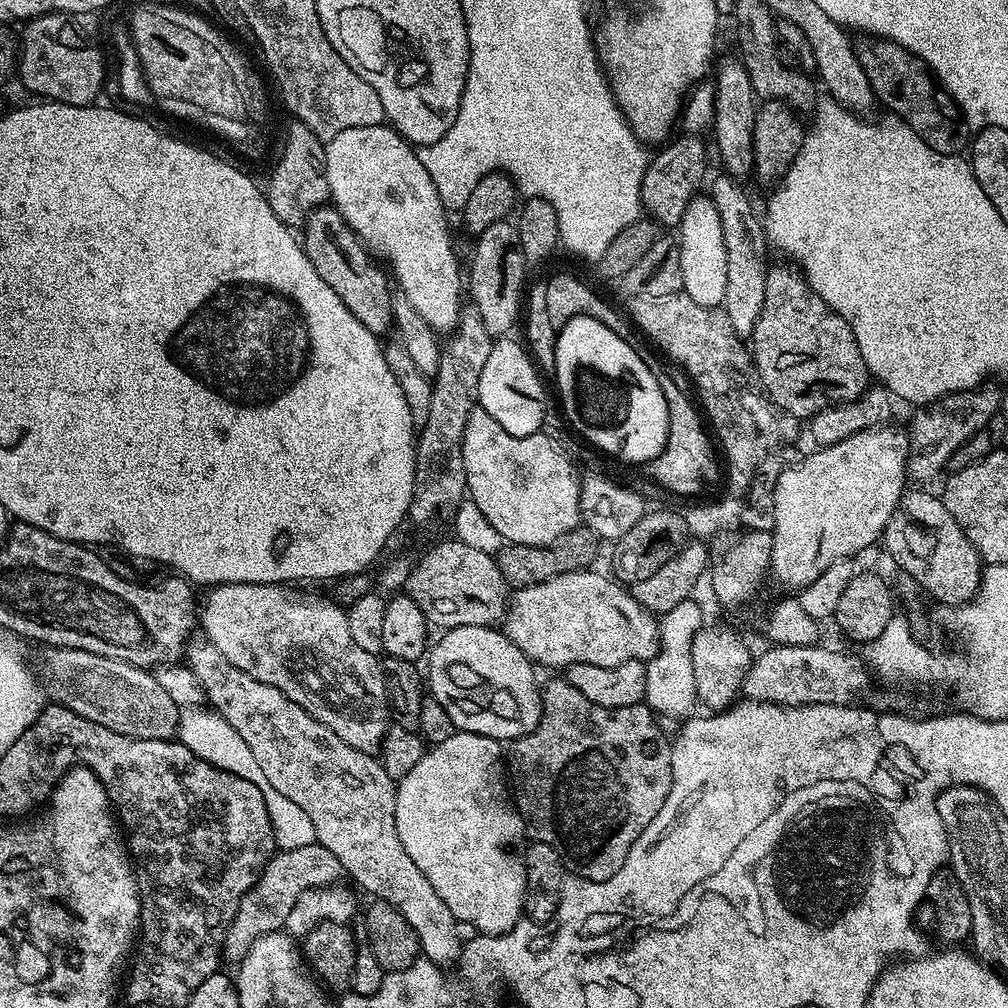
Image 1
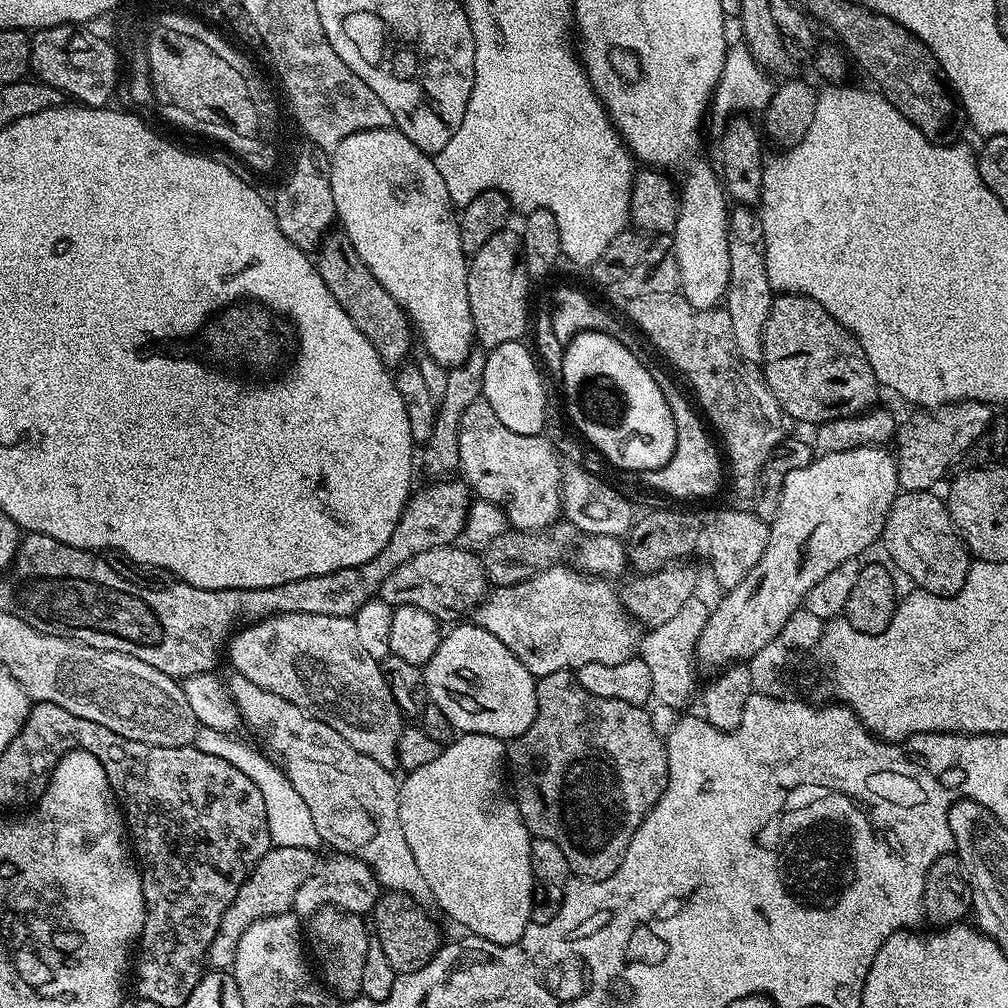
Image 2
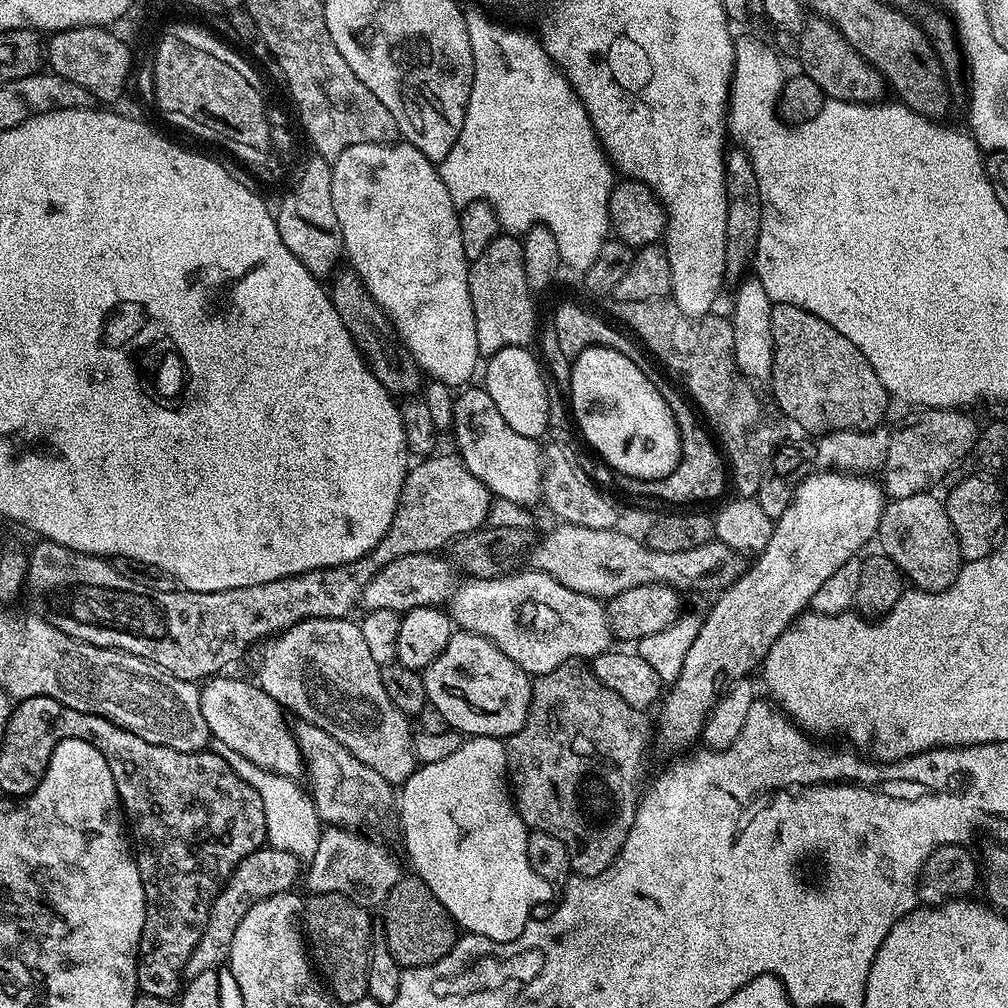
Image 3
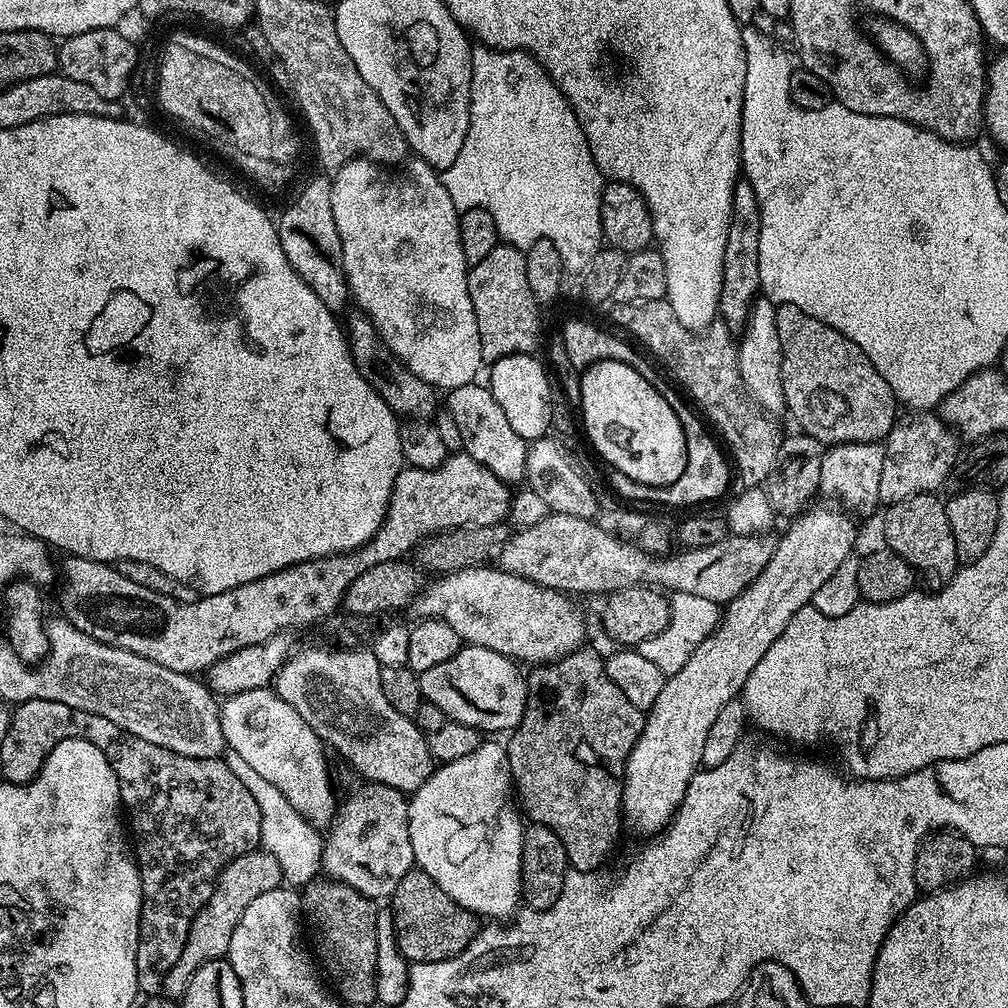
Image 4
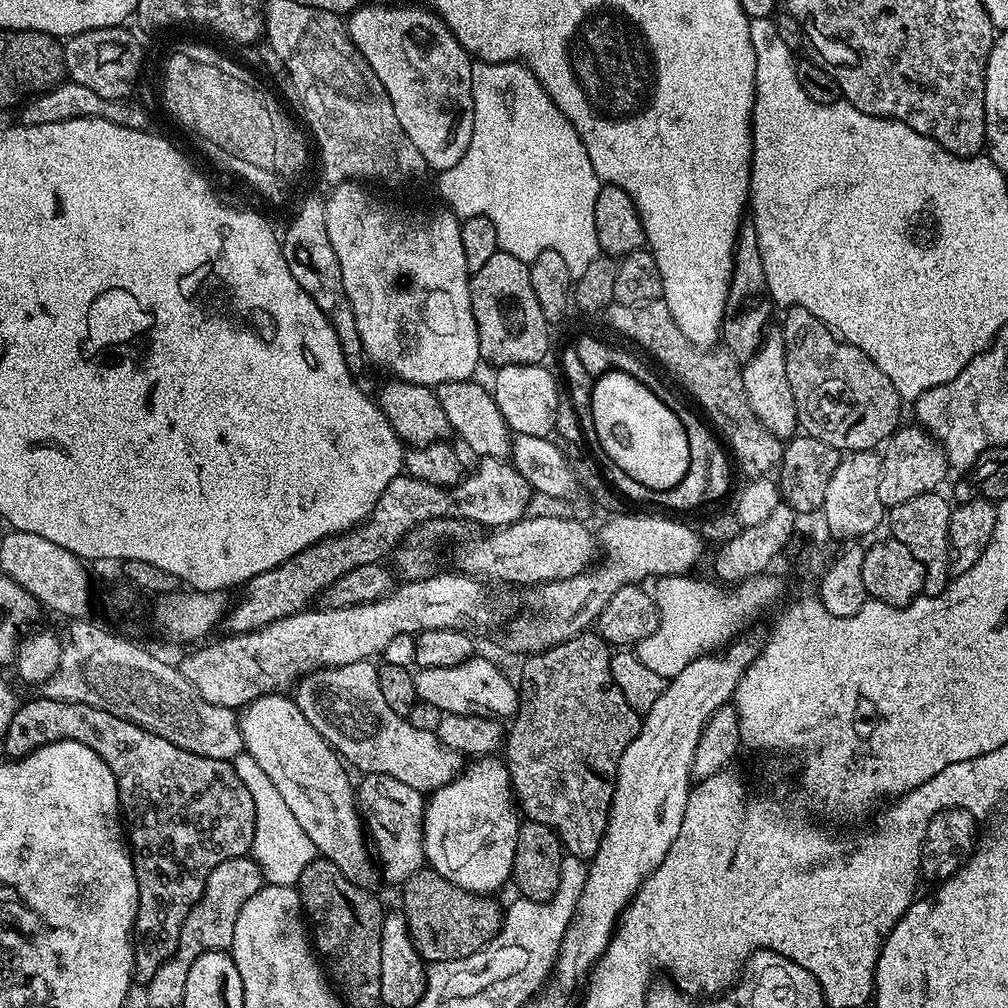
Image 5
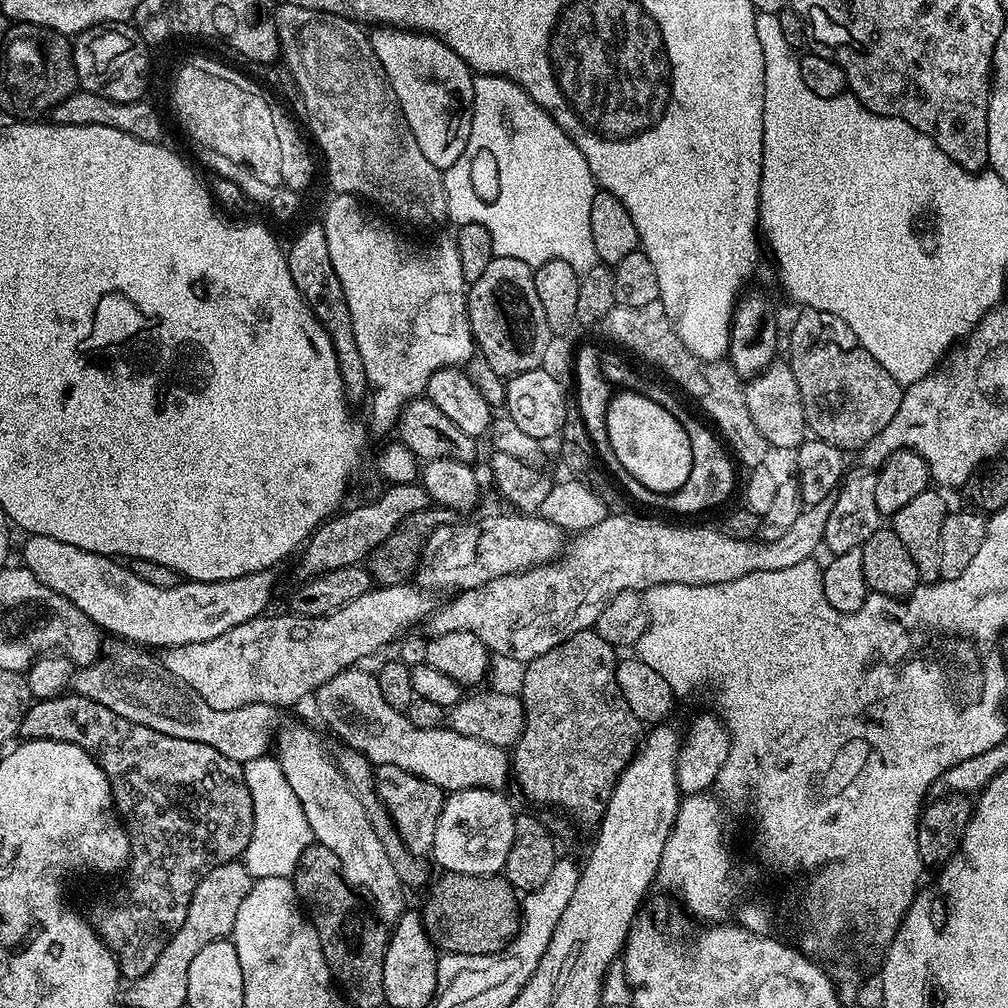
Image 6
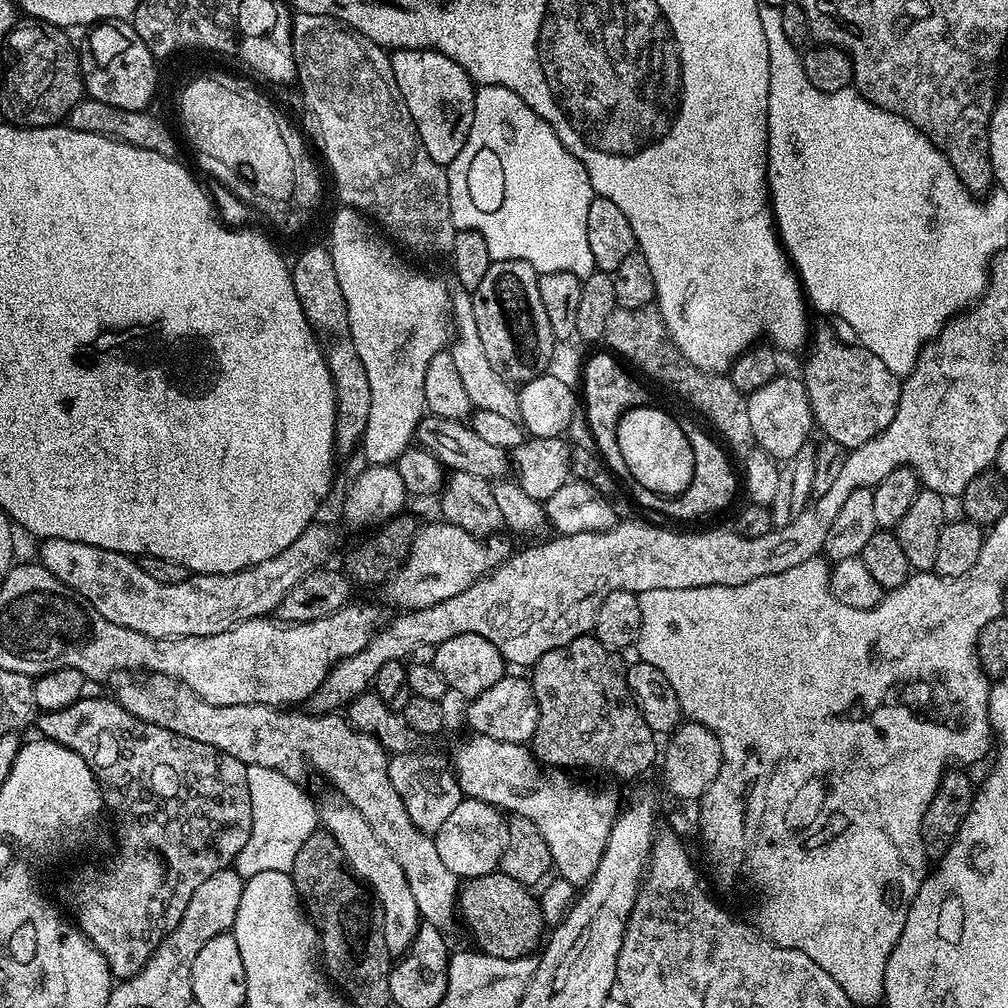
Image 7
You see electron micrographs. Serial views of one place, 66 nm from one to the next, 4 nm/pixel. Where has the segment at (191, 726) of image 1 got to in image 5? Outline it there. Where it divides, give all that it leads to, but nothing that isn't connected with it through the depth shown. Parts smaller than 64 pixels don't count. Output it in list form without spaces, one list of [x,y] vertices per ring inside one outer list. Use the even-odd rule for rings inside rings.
[[[241,754],[234,761],[238,778],[246,782],[246,790],[254,798],[254,810],[256,811],[256,829],[254,830],[254,842],[250,856],[260,865],[263,879],[269,884],[278,886],[299,885],[302,870],[310,866],[310,862],[317,859],[318,853],[310,838],[306,836],[294,813],[286,806],[285,799],[278,794],[277,787],[270,782],[258,762],[247,754]]]

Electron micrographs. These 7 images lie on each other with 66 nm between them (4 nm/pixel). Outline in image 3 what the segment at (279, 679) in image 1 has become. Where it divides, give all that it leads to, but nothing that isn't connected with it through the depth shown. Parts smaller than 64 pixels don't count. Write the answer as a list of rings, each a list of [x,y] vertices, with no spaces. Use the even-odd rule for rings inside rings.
[[[355,619],[303,620],[284,632],[265,639],[259,652],[258,685],[283,709],[293,708],[303,723],[324,728],[326,734],[342,742],[342,746],[346,746],[346,750],[350,750],[350,754],[354,754],[358,762],[366,762],[370,770],[382,774],[388,784],[403,786],[412,777],[418,767],[418,761],[412,749],[414,732],[413,729],[408,729],[409,717],[402,715],[398,706],[390,702],[390,694],[386,694],[386,686],[382,686],[382,666],[374,662]]]

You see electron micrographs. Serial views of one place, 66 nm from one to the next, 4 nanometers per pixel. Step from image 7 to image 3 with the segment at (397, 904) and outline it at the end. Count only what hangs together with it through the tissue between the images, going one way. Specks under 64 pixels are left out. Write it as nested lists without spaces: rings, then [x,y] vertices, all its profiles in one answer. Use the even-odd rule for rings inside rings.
[[[221,674],[205,681],[200,691],[202,716],[209,735],[219,744],[230,747],[254,765],[272,773],[297,779],[305,771],[300,747],[293,729],[286,724],[285,709],[263,691],[258,684]],[[217,739],[217,740],[216,740]],[[300,775],[300,776],[299,776]]]

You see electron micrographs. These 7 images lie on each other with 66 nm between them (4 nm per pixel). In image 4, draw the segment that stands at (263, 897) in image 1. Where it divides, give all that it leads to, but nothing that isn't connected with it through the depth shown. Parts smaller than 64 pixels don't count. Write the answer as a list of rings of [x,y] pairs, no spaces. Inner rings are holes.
[[[259,848],[246,855],[238,855],[220,871],[216,880],[215,890],[194,918],[190,926],[190,934],[182,955],[164,979],[163,995],[169,1000],[179,1001],[186,994],[188,983],[194,973],[204,965],[206,961],[223,959],[229,950],[230,940],[233,938],[234,927],[242,918],[242,914],[261,894],[279,887],[283,883],[281,867],[278,860],[272,854]]]

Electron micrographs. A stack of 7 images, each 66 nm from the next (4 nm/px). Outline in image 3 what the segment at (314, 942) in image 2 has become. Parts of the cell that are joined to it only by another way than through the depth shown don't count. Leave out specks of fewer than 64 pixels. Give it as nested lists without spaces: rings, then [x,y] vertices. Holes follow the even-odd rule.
[[[340,892],[312,894],[307,897],[302,913],[302,932],[306,937],[311,959],[319,975],[326,981],[337,1005],[350,1006],[367,997],[374,923],[372,915],[369,909],[355,904]]]

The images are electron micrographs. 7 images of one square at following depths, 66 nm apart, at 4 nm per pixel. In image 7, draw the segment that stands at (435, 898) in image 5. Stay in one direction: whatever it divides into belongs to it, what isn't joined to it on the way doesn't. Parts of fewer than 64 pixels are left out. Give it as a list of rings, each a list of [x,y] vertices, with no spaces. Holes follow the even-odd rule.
[[[499,870],[463,881],[458,897],[458,916],[461,921],[464,919],[477,944],[473,945],[483,955],[513,960],[519,956],[532,956],[541,947],[546,921],[540,913],[539,899],[528,892],[531,892],[529,885],[514,882],[510,874]]]

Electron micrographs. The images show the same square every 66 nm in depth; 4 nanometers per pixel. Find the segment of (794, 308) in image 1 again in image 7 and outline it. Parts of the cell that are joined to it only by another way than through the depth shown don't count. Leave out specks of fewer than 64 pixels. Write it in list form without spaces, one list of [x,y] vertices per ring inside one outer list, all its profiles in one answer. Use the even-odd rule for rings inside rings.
[[[824,324],[817,328],[815,325],[802,371],[815,427],[819,431],[821,428],[844,450],[870,442],[870,438],[882,434],[882,430],[894,422],[902,383],[901,377],[894,375],[875,354],[870,354],[870,350],[861,348],[859,343],[851,343],[839,340],[834,329]]]

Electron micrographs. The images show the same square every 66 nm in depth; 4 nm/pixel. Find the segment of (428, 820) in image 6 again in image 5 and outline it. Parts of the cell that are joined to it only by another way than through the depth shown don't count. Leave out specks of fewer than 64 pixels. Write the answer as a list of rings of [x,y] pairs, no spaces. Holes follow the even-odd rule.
[[[367,773],[361,784],[355,785],[356,802],[363,819],[363,826],[370,837],[379,875],[396,886],[403,885],[419,868],[425,867],[424,859],[424,806],[425,793],[390,778],[390,774]]]

